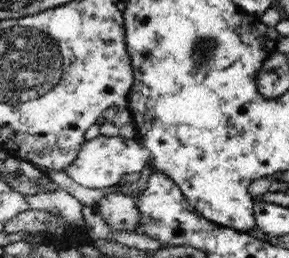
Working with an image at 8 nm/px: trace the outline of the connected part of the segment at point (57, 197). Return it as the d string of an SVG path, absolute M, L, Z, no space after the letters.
M58 187L56 191L45 195L36 195L28 199L28 204L32 210L43 210L49 213L58 213L66 224L76 226L76 228L86 227L83 219L83 205L70 193Z

